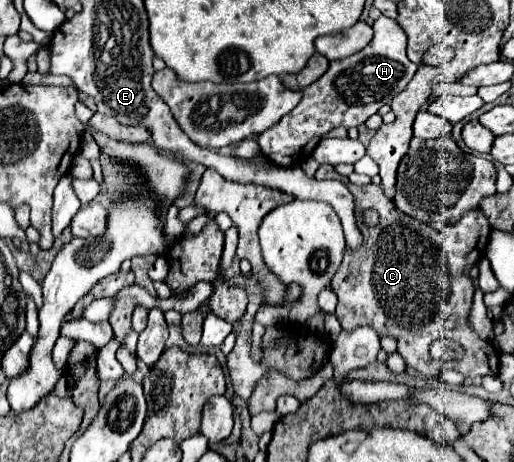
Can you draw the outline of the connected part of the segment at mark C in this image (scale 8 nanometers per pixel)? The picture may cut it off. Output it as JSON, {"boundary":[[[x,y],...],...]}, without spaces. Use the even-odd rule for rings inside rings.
{"boundary":[[[321,165],[315,173],[315,177],[321,179],[341,179],[341,183],[347,185],[355,199],[355,209],[365,211],[365,209],[375,209],[379,211],[379,225],[373,229],[363,227],[363,243],[353,251],[353,255],[343,255],[343,263],[335,277],[329,283],[329,289],[339,297],[337,305],[337,319],[345,331],[353,331],[357,327],[373,327],[381,337],[393,337],[397,341],[397,353],[405,359],[405,363],[413,369],[419,371],[421,377],[425,379],[437,379],[441,367],[437,367],[437,361],[431,359],[429,355],[429,345],[437,339],[443,337],[445,331],[445,319],[469,319],[471,313],[471,303],[473,303],[473,283],[467,279],[467,269],[475,261],[479,261],[487,249],[489,243],[489,223],[485,215],[479,209],[473,209],[465,213],[455,225],[445,225],[441,231],[435,231],[429,225],[419,223],[417,219],[411,219],[409,215],[403,215],[397,211],[393,201],[385,199],[381,195],[379,185],[353,185],[348,179],[335,173],[331,165]],[[415,331],[429,331],[429,341],[415,341]]]}

